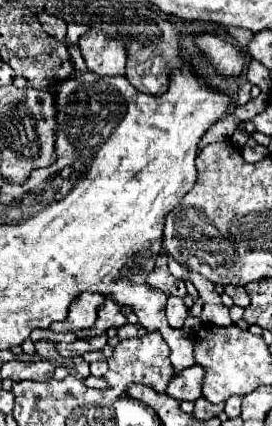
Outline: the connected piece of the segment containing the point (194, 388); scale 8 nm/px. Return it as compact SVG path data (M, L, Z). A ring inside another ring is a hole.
M191 366L185 368L183 372L175 374L173 380L167 386L167 394L173 396L175 400L183 402L183 400L197 400L201 396L201 384L205 378L205 370L201 366Z

